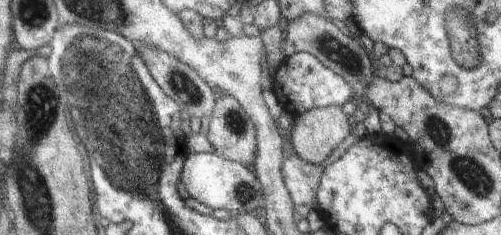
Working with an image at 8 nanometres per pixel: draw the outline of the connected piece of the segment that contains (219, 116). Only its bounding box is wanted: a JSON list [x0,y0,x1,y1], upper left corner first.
[207,95,258,167]

